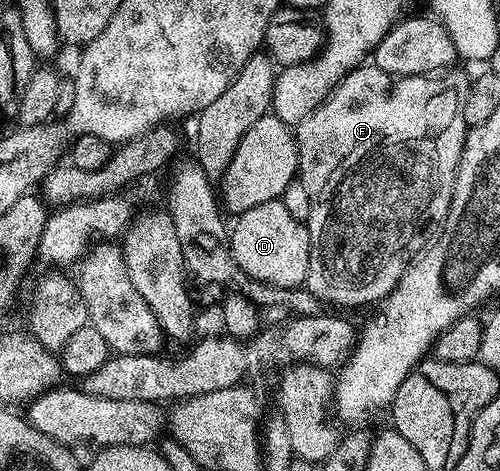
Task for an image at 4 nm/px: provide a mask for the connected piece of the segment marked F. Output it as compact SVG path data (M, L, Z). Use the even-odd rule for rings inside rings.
M361 63L336 84L330 96L309 117L303 117L295 126L296 149L300 152L298 180L304 184L306 191L310 191L310 215L306 222L310 235L310 267L306 287L325 306L368 305L371 301L383 301L408 266L443 227L454 191L456 167L464 146L466 126L461 94L456 94L454 86L447 85L446 82L439 81L440 79L436 75L394 78L374 63Z

